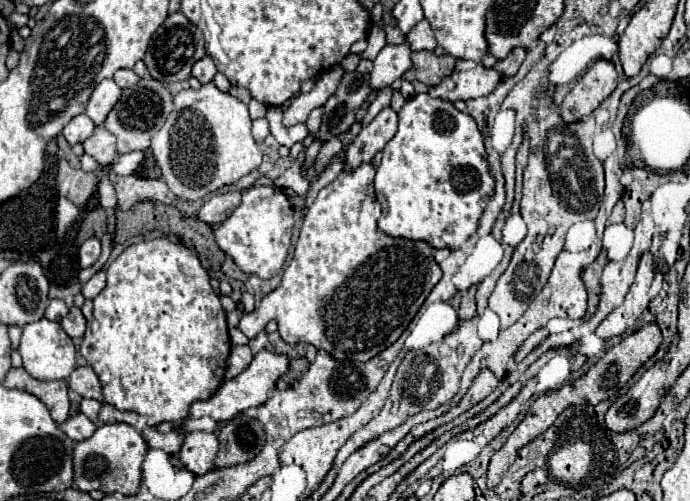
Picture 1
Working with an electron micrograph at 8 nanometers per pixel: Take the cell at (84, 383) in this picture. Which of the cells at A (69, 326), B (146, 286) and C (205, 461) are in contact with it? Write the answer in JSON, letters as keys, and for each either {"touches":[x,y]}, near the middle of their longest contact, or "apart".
{"A":"apart","B":{"touches":[98,379]},"C":"apart"}

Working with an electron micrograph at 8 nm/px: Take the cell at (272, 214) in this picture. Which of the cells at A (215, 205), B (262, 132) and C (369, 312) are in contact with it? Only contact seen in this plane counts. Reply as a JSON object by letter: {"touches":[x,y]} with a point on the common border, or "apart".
{"A":{"touches":[236,207]},"B":"apart","C":{"touches":[285,264]}}

